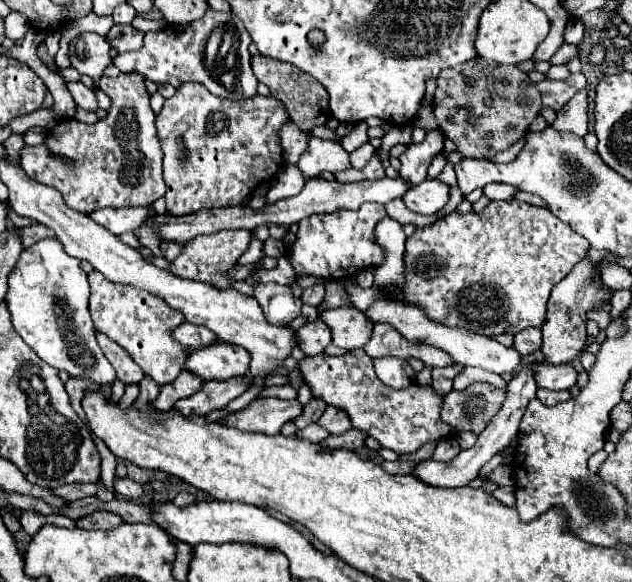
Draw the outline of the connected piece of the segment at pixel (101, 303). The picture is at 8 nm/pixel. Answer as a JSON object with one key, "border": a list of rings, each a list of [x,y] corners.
{"border":[[[96,270],[88,274],[88,282],[90,282],[90,314],[94,328],[116,340],[120,346],[124,346],[132,356],[132,360],[144,370],[146,376],[156,380],[156,384],[164,386],[174,382],[176,376],[184,370],[184,360],[188,352],[182,348],[182,344],[170,338],[170,330],[180,322],[184,322],[184,316],[168,308],[168,304],[164,304],[164,300],[156,298],[154,294],[124,284],[112,284]]]}

